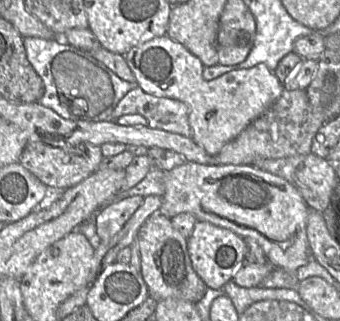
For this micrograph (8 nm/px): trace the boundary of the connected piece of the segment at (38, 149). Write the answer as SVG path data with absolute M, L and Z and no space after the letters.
M27 142L18 162L45 184L52 195L58 195L96 172L103 157L100 146L89 143L80 143L75 147L61 147L42 142Z

